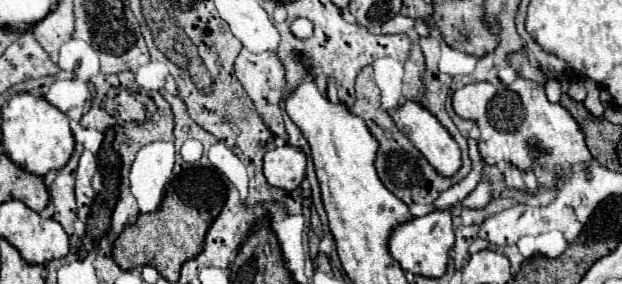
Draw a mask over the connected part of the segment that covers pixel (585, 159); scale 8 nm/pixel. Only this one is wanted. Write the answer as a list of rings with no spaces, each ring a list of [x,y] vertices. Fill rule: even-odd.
[[[520,75],[504,89],[498,89],[492,83],[474,83],[456,89],[452,95],[452,107],[462,119],[470,119],[478,125],[478,149],[488,165],[506,161],[532,173],[538,185],[546,189],[556,187],[564,169],[588,169],[594,161],[584,143],[584,133],[570,111],[562,105],[550,103],[546,99],[544,85],[532,83]],[[530,139],[536,139],[536,143],[530,145]]]

